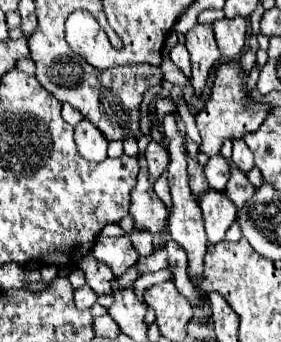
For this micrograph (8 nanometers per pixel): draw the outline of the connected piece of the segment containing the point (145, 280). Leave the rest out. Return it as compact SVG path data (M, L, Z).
M160 270L154 273L145 273L133 282L134 293L143 301L144 291L154 284L161 283L163 281L172 279L173 275L169 270Z

